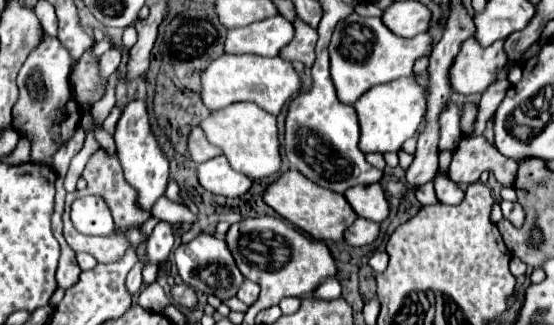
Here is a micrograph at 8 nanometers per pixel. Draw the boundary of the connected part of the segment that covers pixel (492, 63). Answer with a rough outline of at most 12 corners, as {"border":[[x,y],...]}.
{"border":[[504,40],[462,44],[450,68],[460,94],[482,94],[508,62]]}

